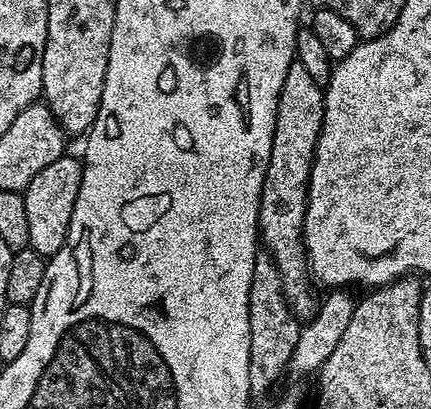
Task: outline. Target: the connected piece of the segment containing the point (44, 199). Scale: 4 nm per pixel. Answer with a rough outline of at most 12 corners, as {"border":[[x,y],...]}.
{"border":[[84,163],[46,164],[22,191],[29,247],[66,244]]}

